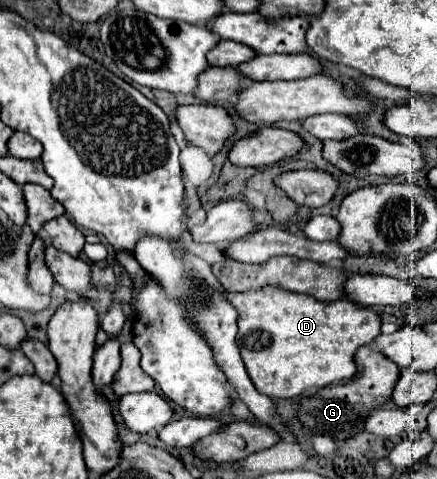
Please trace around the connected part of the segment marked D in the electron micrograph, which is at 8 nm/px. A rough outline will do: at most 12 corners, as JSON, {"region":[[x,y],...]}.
{"region":[[263,287],[229,293],[255,389],[295,397],[355,377],[353,355],[381,319],[347,299]]}

